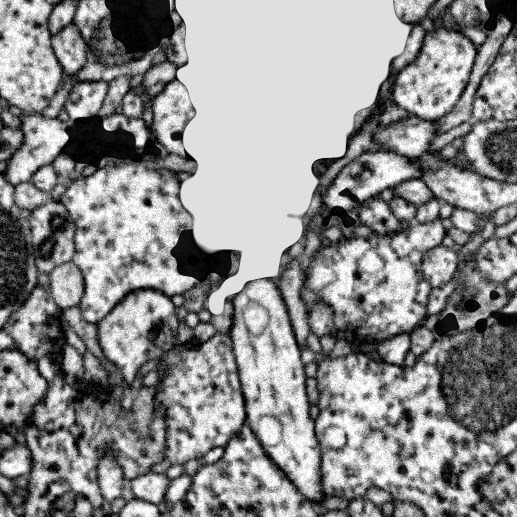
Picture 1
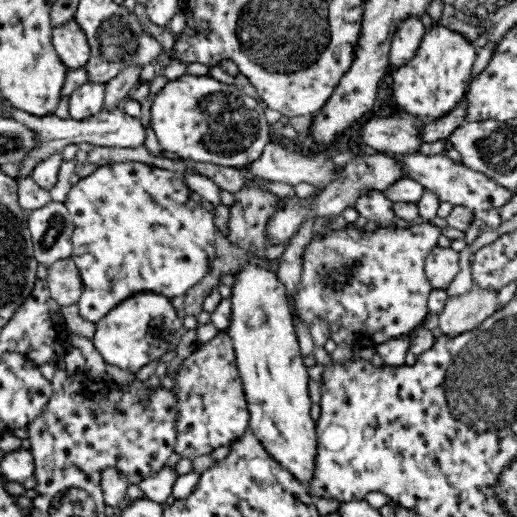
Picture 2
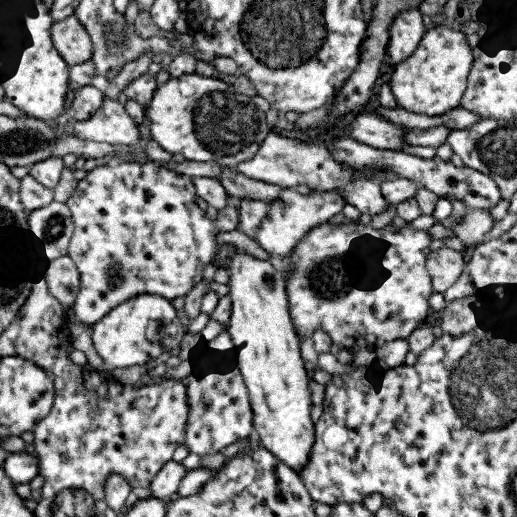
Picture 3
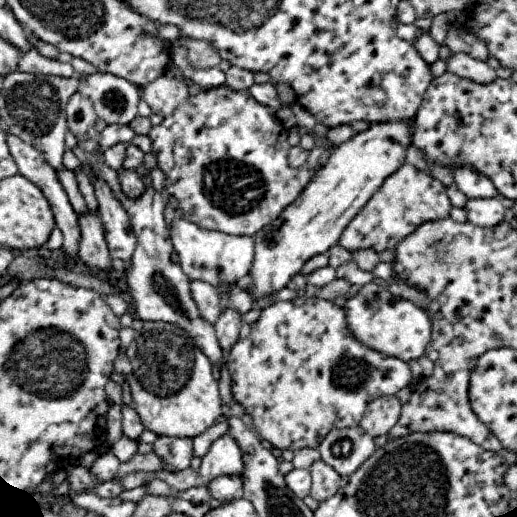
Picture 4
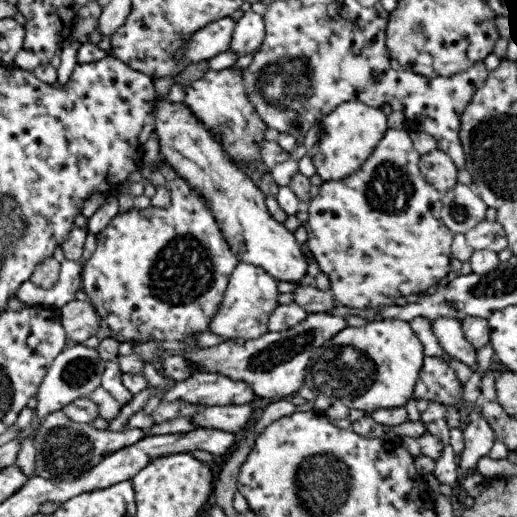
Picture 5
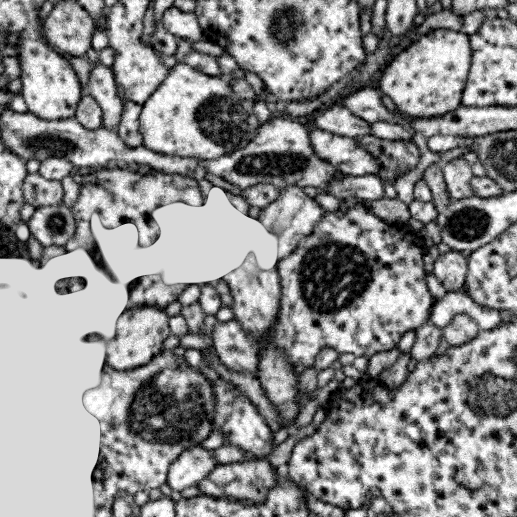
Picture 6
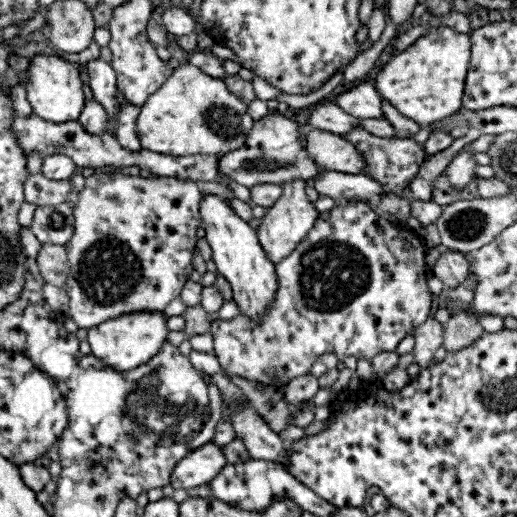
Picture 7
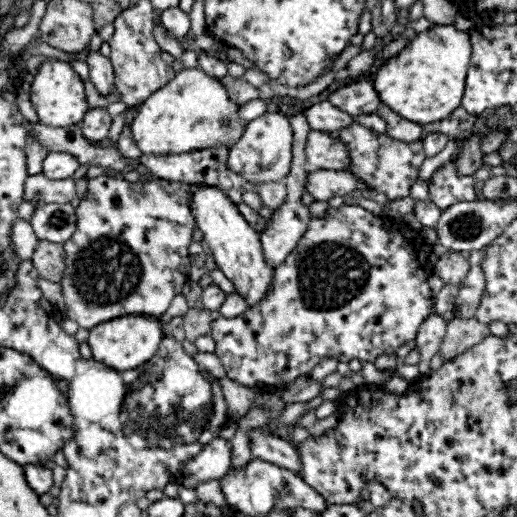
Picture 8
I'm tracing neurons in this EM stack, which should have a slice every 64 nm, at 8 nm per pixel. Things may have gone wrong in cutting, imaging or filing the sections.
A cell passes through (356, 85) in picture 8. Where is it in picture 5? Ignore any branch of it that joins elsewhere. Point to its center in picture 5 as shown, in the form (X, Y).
(122, 464)

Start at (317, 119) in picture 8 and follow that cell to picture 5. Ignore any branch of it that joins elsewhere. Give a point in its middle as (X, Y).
(230, 417)

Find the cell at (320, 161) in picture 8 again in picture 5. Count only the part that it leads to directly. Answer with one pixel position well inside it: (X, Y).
(207, 389)

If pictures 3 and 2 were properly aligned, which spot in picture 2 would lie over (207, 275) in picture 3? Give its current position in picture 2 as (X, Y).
(207, 275)

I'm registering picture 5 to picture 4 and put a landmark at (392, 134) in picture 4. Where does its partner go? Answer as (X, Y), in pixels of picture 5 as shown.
(160, 105)

